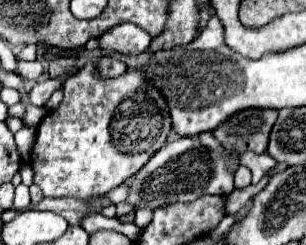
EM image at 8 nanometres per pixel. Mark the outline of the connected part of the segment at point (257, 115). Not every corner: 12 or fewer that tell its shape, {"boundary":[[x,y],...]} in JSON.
{"boundary":[[245,109],[213,137],[227,151],[263,153],[275,109]]}

